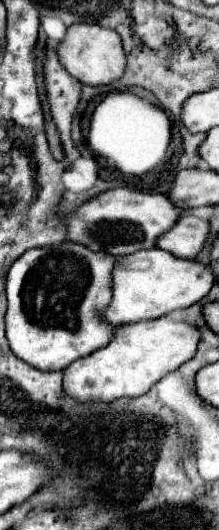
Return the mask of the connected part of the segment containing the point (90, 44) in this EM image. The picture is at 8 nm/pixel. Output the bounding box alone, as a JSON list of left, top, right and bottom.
[58,25,126,87]

